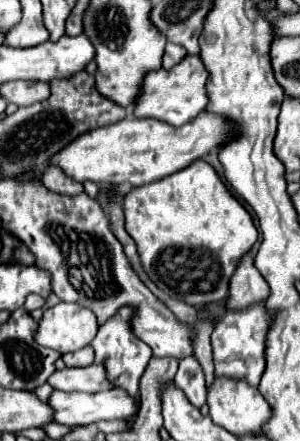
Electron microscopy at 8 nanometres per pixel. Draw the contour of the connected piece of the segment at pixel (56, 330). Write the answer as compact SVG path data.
M57 303L43 313L37 327L37 343L59 353L77 351L93 341L99 323L97 315L79 303Z

